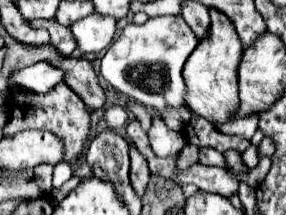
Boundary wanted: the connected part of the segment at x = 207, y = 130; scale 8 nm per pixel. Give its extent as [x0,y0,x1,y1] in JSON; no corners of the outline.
[185,113,251,153]

